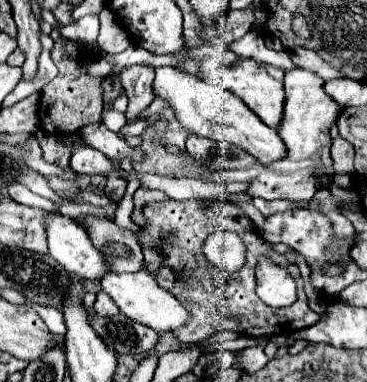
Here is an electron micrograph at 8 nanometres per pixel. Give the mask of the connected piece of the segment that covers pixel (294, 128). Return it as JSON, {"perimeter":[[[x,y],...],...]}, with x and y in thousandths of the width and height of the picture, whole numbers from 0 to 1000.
{"perimeter":[[[809,178],[809,183],[793,183],[793,188],[777,188],[777,204],[771,204],[771,220],[777,220],[777,277],[771,277],[771,309],[766,309],[766,319],[760,319],[760,330],[749,335],[755,340],[755,351],[760,351],[760,361],[771,366],[771,377],[777,377],[777,387],[782,387],[782,403],[771,408],[771,414],[760,414],[760,419],[749,419],[749,424],[733,424],[728,435],[717,435],[717,440],[728,440],[728,445],[738,445],[738,450],[760,450],[760,455],[777,455],[777,450],[804,450],[804,445],[902,445],[907,440],[907,419],[902,419],[902,403],[896,403],[896,393],[902,393],[902,356],[896,356],[896,330],[924,309],[924,298],[929,298],[929,277],[902,257],[902,251],[891,251],[886,246],[886,236],[880,236],[880,204],[869,204],[864,194],[853,194],[853,188],[837,188],[837,183],[826,183],[826,178]]]}

